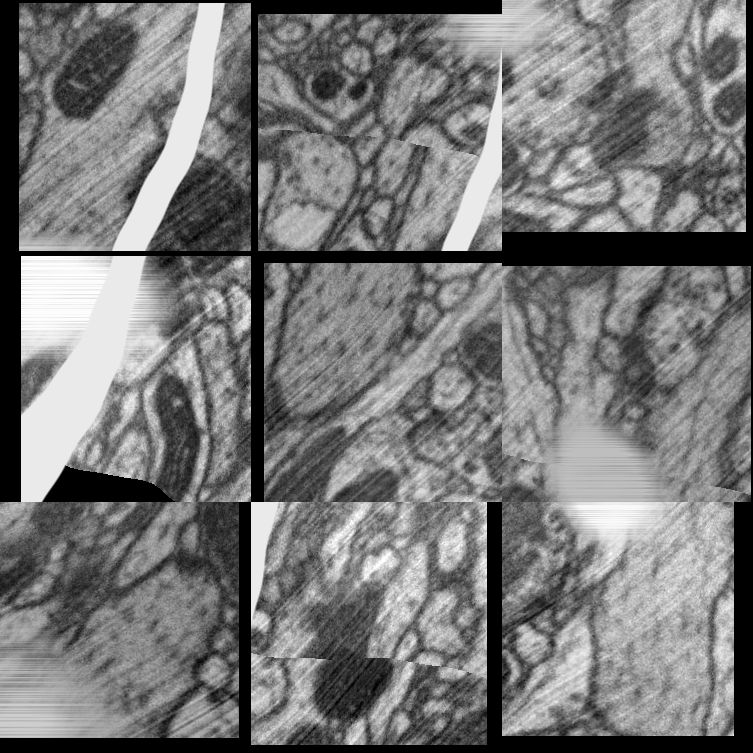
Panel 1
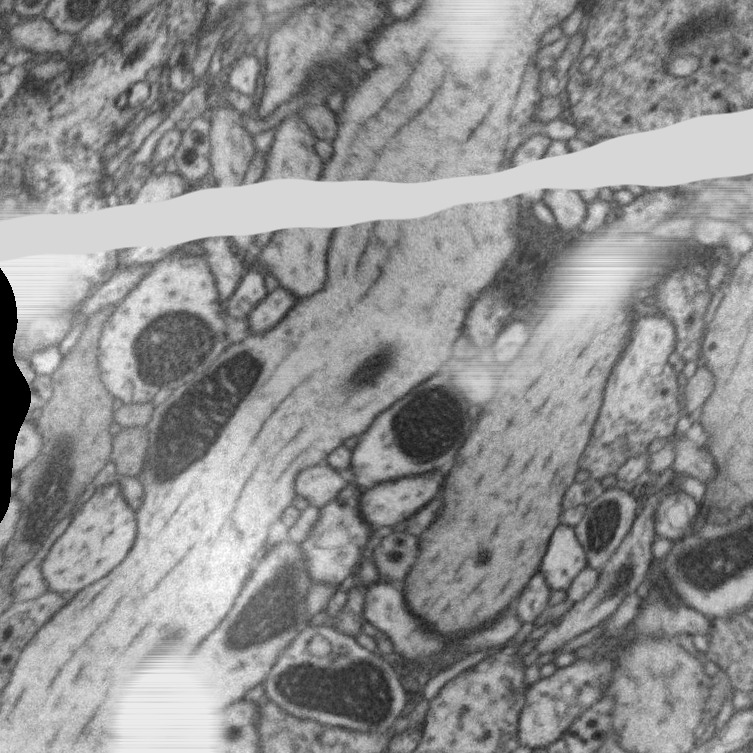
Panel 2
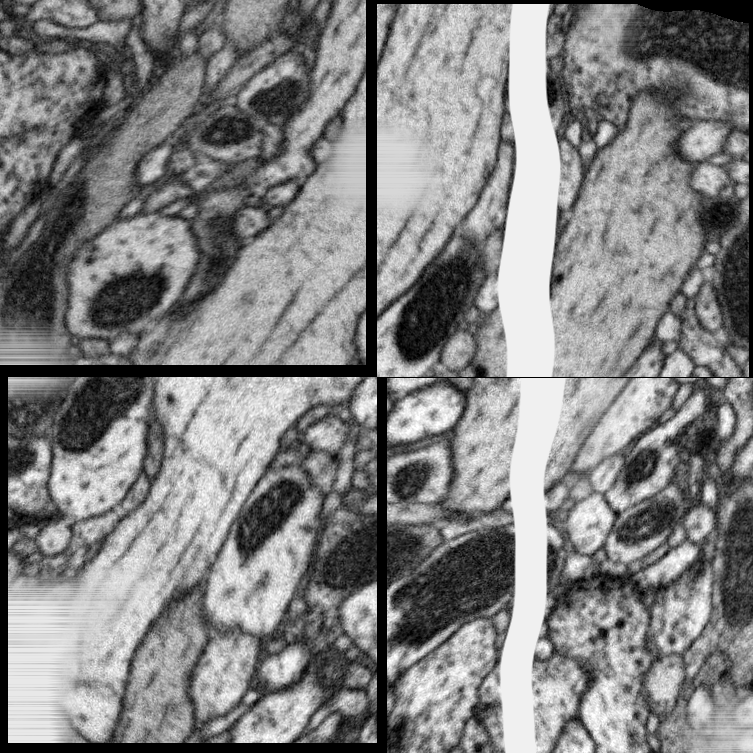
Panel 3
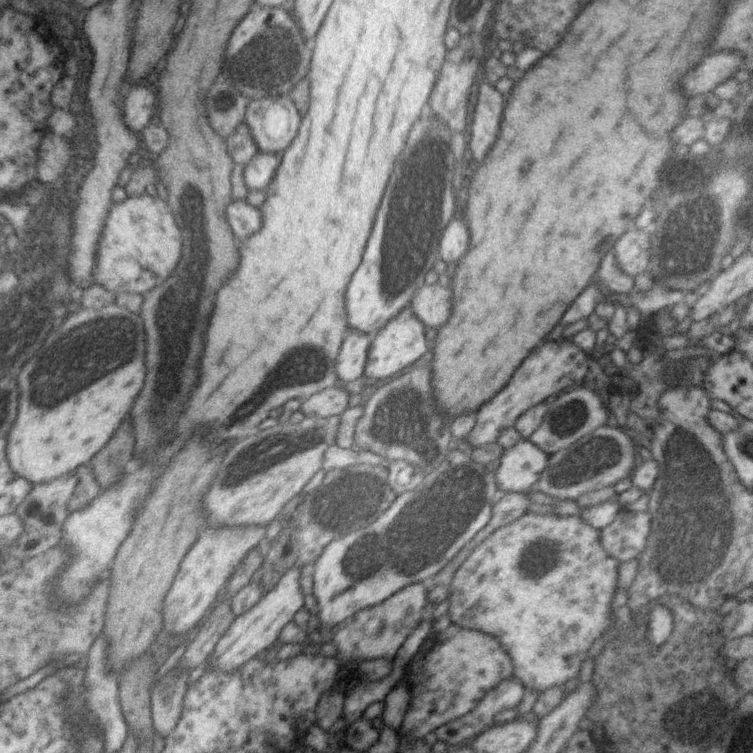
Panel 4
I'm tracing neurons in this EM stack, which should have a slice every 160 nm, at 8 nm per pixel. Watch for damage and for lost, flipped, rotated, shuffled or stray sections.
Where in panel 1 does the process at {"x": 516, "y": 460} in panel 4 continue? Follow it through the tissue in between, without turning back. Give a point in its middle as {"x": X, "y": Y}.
{"x": 217, "y": 727}

